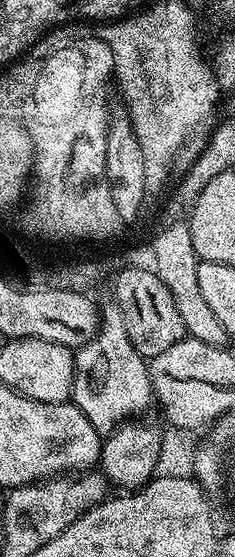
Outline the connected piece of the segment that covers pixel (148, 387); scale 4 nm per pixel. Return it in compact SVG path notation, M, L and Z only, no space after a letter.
M110 306L104 309L103 319L97 329L97 335L76 349L73 362L72 403L95 426L102 438L132 421L140 412L154 407L153 383L149 377L149 365L146 357L140 356L131 346L131 338L125 329L121 309Z

